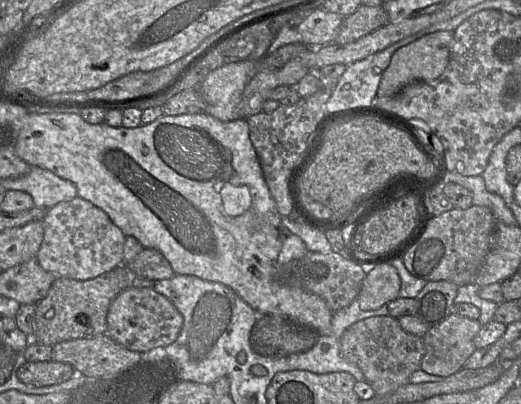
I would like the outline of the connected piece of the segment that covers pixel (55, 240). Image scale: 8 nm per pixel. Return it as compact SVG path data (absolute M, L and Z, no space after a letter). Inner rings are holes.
M76 197L47 210L44 237L36 255L40 266L57 277L89 280L122 264L125 235L101 209Z

